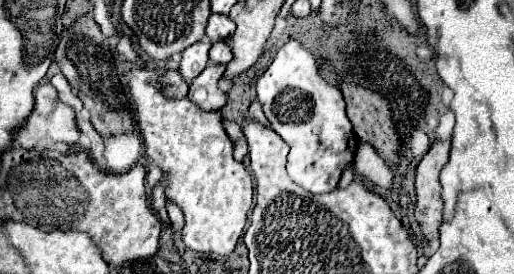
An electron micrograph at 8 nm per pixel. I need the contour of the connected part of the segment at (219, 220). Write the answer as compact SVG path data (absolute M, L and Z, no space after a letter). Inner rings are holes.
M132 68L128 72L128 90L136 104L136 120L146 140L146 154L166 174L168 196L176 196L176 204L184 212L184 244L196 252L226 256L234 250L252 206L252 176L242 162L234 160L232 142L222 128L220 112L202 112L188 98L164 98L156 82L158 74L160 70L154 68Z

